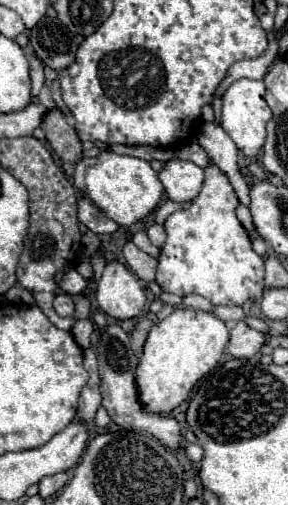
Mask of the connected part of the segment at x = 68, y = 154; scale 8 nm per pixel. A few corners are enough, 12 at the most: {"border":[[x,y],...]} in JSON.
{"border":[[59,108],[43,116],[47,142],[73,176],[81,140]]}

